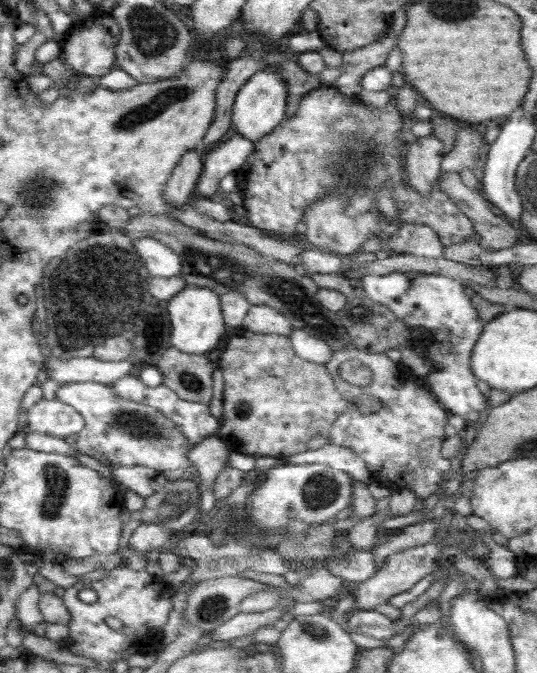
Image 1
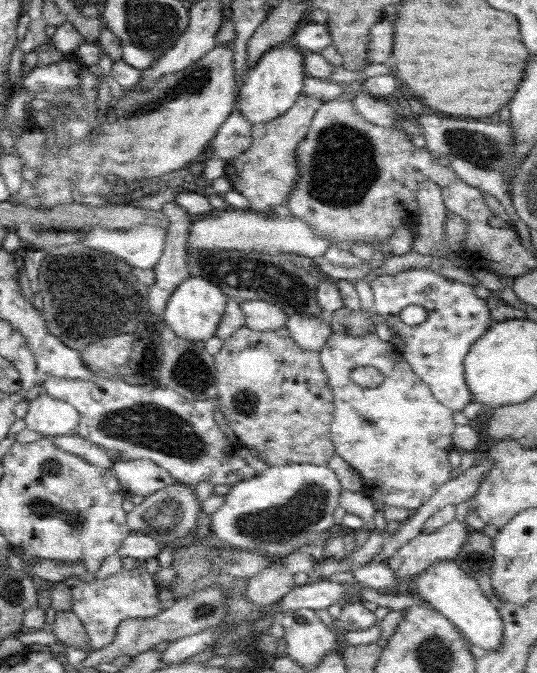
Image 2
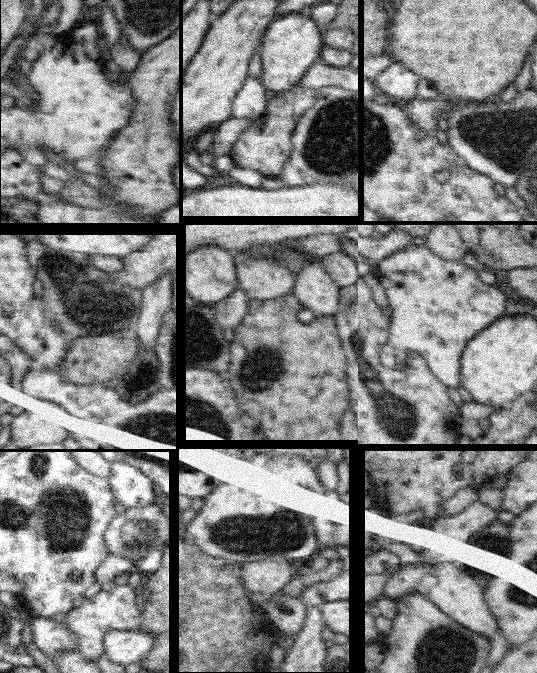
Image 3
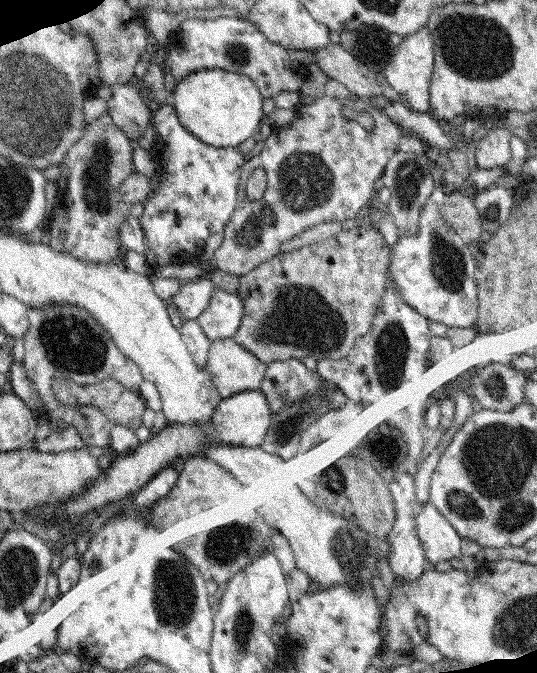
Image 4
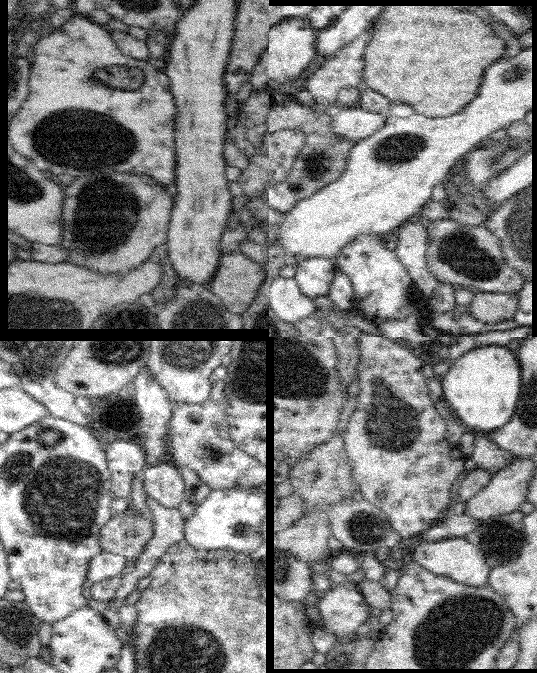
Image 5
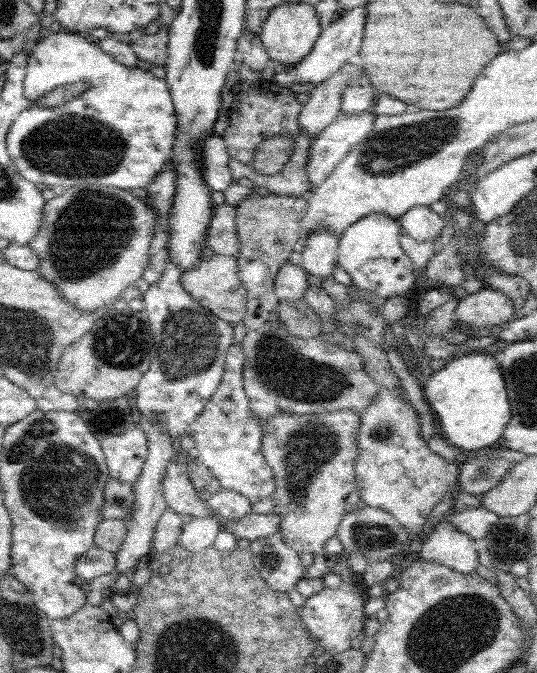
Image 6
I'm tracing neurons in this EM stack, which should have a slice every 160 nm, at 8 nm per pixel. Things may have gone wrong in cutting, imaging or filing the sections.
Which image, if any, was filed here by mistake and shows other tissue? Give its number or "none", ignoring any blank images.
none

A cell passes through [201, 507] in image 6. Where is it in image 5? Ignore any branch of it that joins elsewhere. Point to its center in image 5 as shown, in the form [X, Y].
[164, 485]

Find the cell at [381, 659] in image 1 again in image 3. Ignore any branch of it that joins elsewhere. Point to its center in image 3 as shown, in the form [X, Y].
[343, 662]

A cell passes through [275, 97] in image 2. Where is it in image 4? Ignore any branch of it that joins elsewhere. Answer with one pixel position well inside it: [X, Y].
[2, 422]

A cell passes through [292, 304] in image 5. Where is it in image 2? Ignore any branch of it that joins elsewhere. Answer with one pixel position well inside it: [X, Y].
[312, 334]

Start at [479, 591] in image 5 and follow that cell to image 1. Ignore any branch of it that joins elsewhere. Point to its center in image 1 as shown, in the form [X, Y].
[433, 667]

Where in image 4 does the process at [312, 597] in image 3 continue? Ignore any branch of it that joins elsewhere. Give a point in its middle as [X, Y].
[425, 128]

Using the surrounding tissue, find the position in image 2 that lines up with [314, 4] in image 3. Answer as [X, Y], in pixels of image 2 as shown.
[307, 21]

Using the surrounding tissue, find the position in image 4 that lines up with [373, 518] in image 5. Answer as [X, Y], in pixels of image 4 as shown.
[396, 164]

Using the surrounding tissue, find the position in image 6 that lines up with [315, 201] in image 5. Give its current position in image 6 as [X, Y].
[321, 195]

